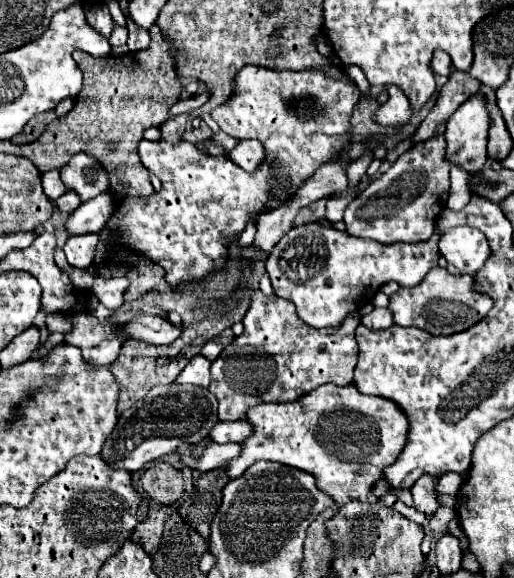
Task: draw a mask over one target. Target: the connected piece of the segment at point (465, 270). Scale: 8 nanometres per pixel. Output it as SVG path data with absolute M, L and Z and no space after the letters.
M458 226L440 236L440 254L462 274L474 276L490 258L486 236L470 226Z

